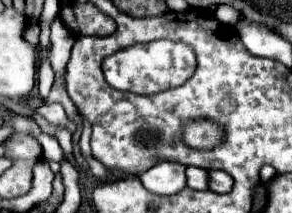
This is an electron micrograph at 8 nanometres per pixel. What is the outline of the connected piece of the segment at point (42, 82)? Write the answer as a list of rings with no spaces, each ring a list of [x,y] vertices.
[[[51,45],[47,47],[47,59],[39,65],[39,79],[37,79],[37,87],[43,99],[49,97],[51,85],[53,85],[53,69],[49,65],[49,57],[51,57]]]

